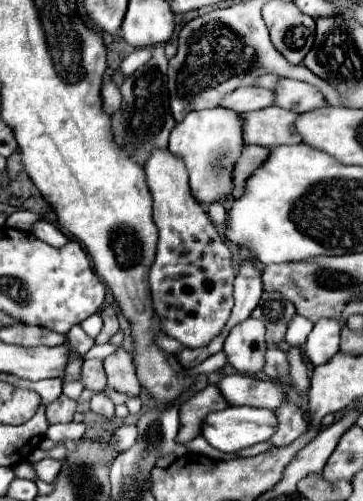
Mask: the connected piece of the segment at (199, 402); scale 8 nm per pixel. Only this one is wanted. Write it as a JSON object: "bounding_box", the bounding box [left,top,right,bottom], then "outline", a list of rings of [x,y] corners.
{"bounding_box":[177,386,227,444],"outline":[[[207,386],[205,390],[197,392],[195,396],[191,396],[187,402],[181,404],[179,408],[179,434],[177,434],[177,442],[179,444],[187,444],[191,442],[195,436],[199,436],[201,432],[201,422],[209,412],[221,410],[227,404],[223,402],[221,394],[217,392],[217,386]]]}

